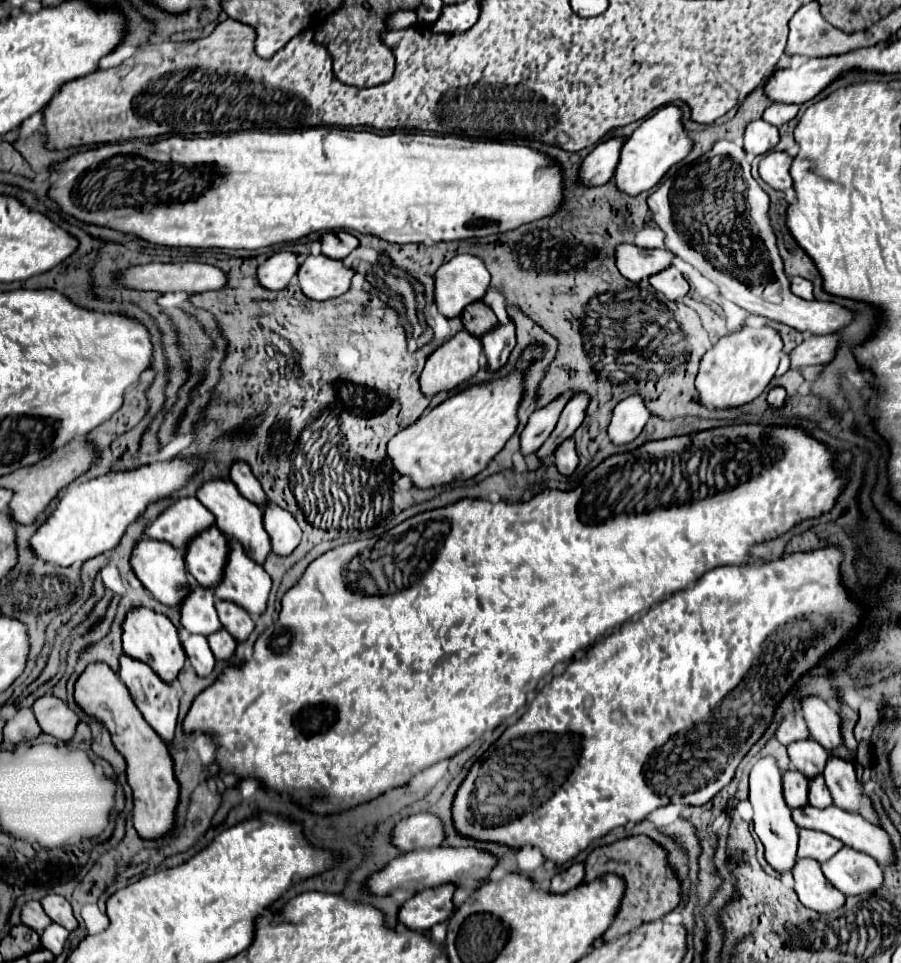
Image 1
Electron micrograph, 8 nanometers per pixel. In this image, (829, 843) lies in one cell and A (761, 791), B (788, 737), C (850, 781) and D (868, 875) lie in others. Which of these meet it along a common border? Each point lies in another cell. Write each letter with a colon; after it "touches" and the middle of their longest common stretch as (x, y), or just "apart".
A: touches (797, 843)
B: apart
C: apart
D: touches (832, 856)

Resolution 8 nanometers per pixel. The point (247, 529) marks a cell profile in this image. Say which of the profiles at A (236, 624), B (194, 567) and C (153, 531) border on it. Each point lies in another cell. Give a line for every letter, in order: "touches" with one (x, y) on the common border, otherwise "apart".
A: apart
B: touches (223, 531)
C: touches (207, 508)

